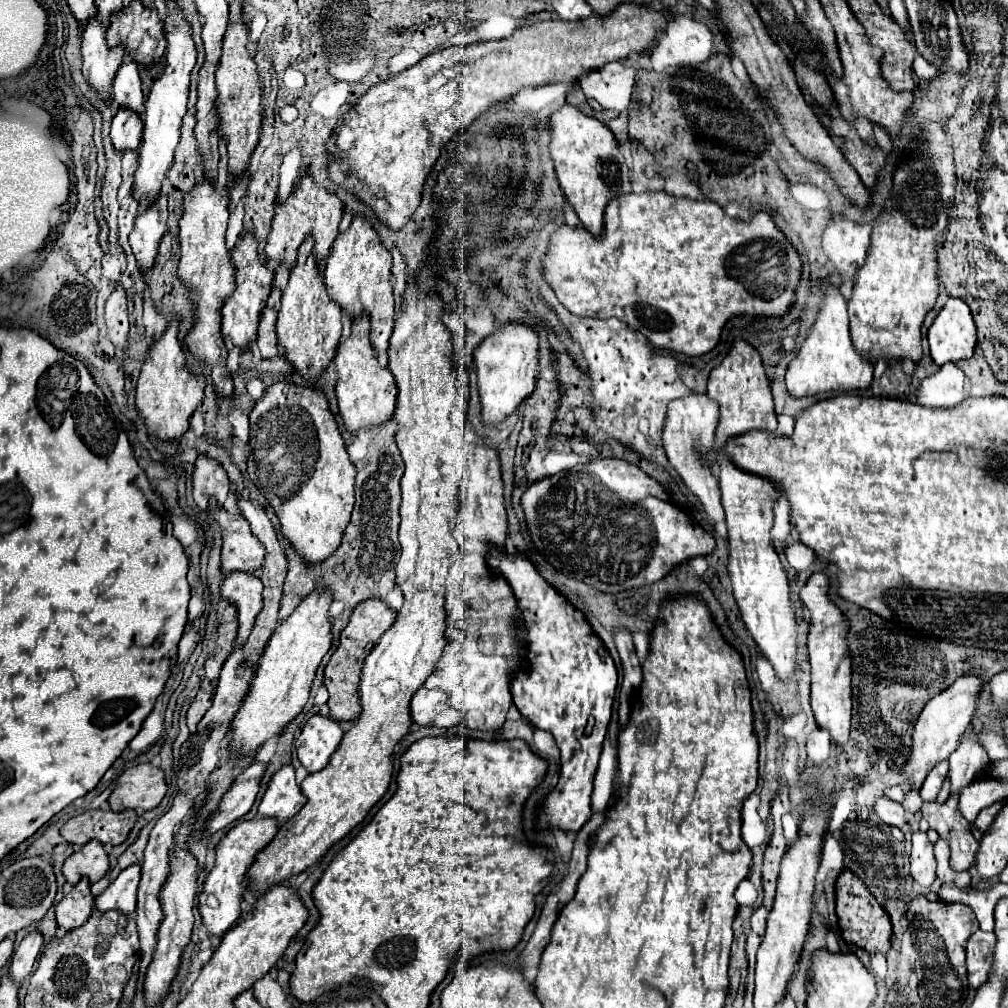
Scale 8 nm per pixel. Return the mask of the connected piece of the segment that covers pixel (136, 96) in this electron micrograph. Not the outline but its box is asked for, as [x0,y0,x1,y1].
[113,62,145,116]

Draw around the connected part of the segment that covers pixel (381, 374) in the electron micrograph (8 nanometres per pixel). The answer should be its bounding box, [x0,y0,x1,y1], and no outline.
[335,316,395,436]

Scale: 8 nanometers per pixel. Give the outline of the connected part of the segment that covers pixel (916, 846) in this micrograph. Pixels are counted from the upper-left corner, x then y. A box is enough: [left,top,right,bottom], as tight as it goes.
[911,832,935,888]

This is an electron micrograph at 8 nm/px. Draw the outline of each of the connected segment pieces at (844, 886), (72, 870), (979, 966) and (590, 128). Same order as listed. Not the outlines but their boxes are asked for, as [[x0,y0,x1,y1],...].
[[837,870,893,954],[63,840,109,884],[967,930,993,989],[549,104,631,236]]

